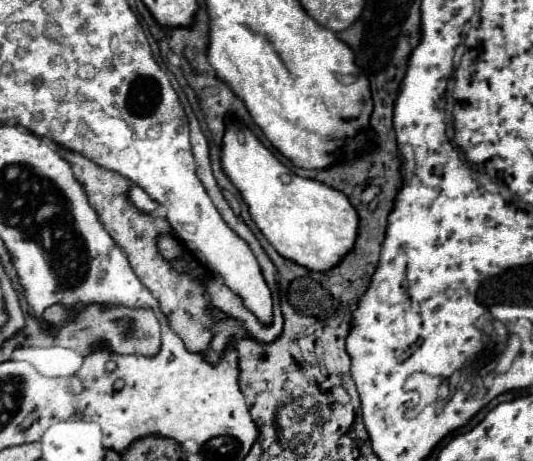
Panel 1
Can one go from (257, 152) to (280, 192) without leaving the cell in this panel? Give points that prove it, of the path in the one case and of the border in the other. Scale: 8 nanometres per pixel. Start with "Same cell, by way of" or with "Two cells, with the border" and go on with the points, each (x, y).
Same cell, by way of (263, 173)

